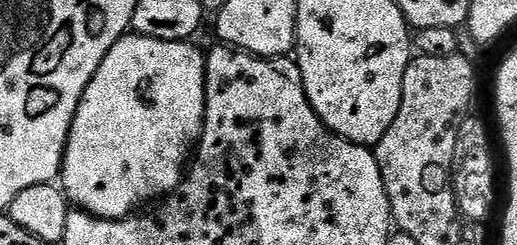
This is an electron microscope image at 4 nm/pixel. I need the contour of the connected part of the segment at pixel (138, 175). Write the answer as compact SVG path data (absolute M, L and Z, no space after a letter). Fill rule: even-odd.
M128 32L119 39L119 43L109 52L105 64L101 64L101 72L89 84L89 88L83 97L81 108L77 112L75 127L71 133L71 151L67 155L67 166L65 169L66 181L71 181L71 186L76 190L76 195L90 200L99 208L127 208L138 203L150 190L158 191L166 187L180 173L184 165L183 153L188 153L199 125L199 113L203 111L203 63L198 49L187 46L186 41L161 40L160 38L146 38L134 32Z

